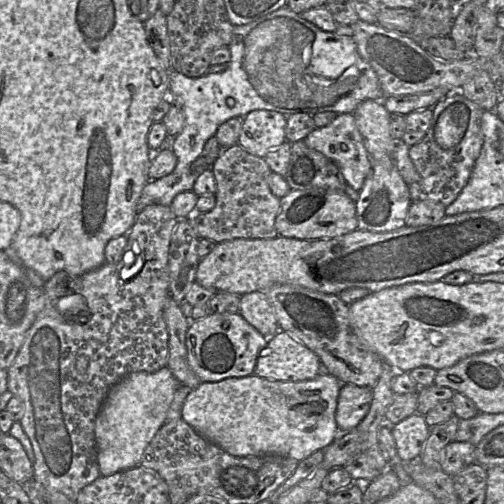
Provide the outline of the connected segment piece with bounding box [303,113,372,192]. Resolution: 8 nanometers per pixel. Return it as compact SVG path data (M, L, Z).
M352 113L338 114L329 125L316 127L303 141L309 148L321 152L332 160L339 167L349 186L357 192L361 190L372 167L372 160L363 144L363 138Z

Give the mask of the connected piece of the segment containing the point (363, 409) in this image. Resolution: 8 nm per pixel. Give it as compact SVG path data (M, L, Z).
M354 384L341 386L335 416L339 433L356 429L369 412L372 398L371 388Z

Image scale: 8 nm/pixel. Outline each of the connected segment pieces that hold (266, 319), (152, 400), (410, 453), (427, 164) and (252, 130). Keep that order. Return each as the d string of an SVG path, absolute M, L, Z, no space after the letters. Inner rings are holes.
M256 291L242 295L238 313L266 338L279 330L274 309L265 292Z
M166 366L154 373L131 373L110 389L95 425L97 459L102 476L111 476L141 464L146 448L167 421L169 408L180 384Z
M418 413L391 426L400 461L410 462L419 459L429 437L430 429L425 421L425 415Z
M460 91L450 93L433 107L433 117L426 135L419 143L409 149L410 159L419 174L419 180L408 186L412 202L429 200L448 207L455 201L468 183L483 146L481 131L483 113L484 110L479 105L464 97Z
M254 110L248 113L240 130L238 145L246 152L261 157L286 141L287 117L270 110Z

